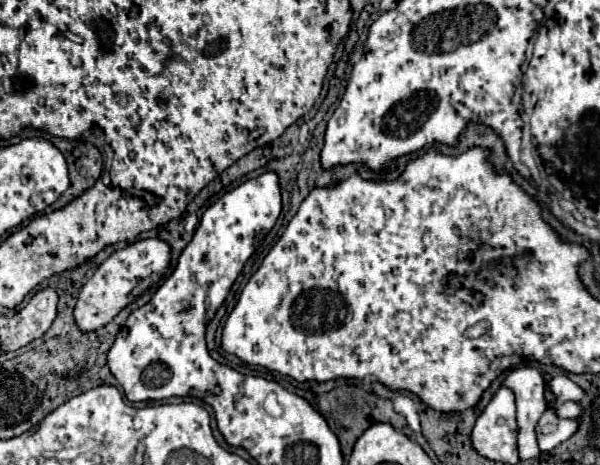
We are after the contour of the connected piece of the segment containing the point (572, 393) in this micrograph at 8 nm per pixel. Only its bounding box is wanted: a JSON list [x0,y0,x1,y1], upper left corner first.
[550,374,584,404]

